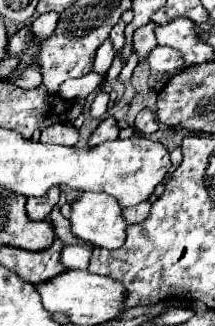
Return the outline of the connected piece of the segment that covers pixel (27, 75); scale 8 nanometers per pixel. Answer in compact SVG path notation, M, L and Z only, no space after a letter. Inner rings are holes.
M32 63L32 65L30 65L30 69L26 69L26 71L24 71L24 75L16 81L16 85L18 85L18 87L24 87L24 89L32 89L32 87L38 87L38 85L40 85L40 81L42 81L40 69Z

